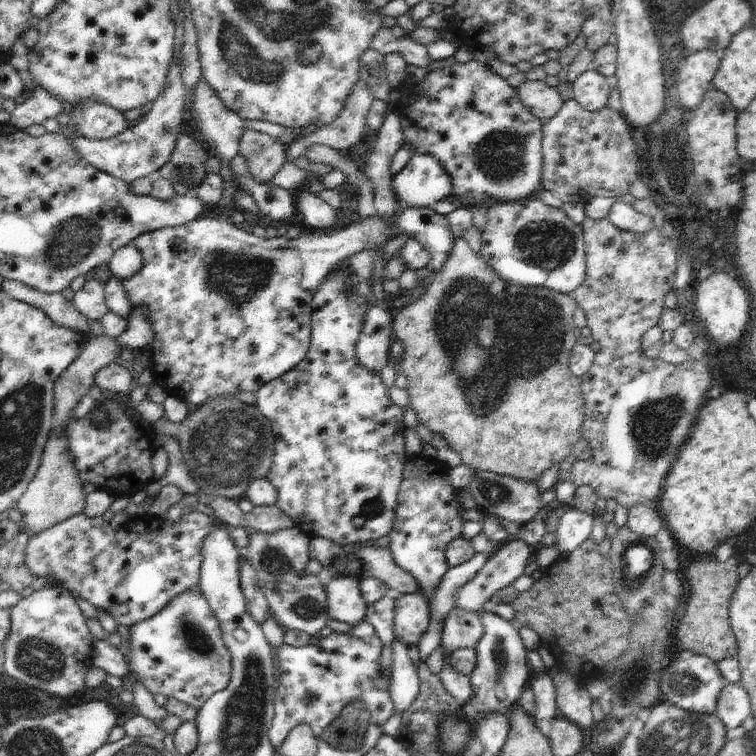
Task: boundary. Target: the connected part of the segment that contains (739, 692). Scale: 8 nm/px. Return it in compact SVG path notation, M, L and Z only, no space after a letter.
M727 684L719 690L713 716L719 718L725 728L735 728L749 714L749 698L739 684Z

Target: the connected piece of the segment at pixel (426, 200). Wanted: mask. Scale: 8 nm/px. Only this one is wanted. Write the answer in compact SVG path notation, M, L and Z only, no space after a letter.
M415 154L409 158L403 170L391 178L391 190L397 200L405 202L405 206L433 206L439 200L451 196L451 178L443 170L441 162L431 154Z

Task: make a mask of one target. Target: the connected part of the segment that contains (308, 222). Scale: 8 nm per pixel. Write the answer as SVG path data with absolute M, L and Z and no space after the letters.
M305 188L297 194L297 212L301 214L301 224L315 228L319 234L329 230L337 222L337 210L325 204L319 196L309 194Z

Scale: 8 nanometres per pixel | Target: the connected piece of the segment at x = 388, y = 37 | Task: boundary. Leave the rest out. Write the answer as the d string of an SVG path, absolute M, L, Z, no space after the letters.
M397 26L395 28L379 28L371 40L371 50L379 52L383 58L391 52L399 52L403 56L405 64L425 70L425 78L435 72L431 68L431 58L427 56L425 46L411 42L411 38L403 36Z

